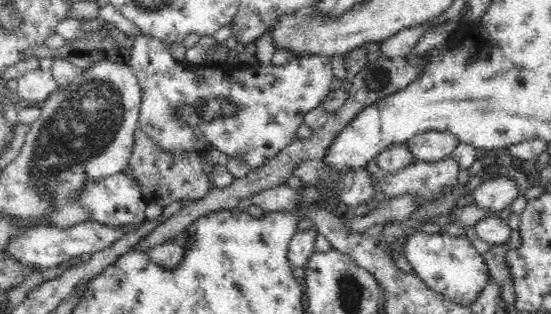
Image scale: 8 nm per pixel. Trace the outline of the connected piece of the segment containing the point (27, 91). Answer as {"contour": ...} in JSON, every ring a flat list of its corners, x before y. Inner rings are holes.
{"contour":[[38,67,17,77,17,95,30,103,44,101,56,88,60,87,51,70]]}

